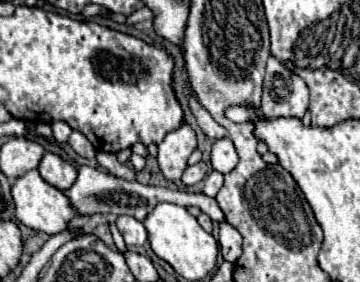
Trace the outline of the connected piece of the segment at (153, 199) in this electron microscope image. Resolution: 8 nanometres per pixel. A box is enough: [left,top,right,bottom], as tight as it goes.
[65,166,225,222]

